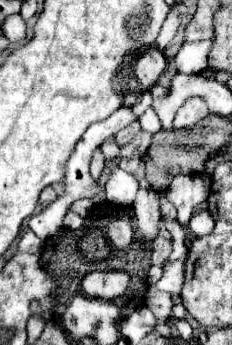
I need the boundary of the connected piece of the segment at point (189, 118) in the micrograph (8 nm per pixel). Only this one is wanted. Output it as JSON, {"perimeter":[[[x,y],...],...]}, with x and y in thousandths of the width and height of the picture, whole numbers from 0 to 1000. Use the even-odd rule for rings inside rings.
{"perimeter":[[[841,278],[841,284],[806,290],[806,296],[772,313],[746,365],[754,365],[754,371],[815,371],[815,365],[849,359],[858,348],[875,348],[892,330],[901,330],[892,301],[875,301],[875,290],[858,290],[858,284]]]}

